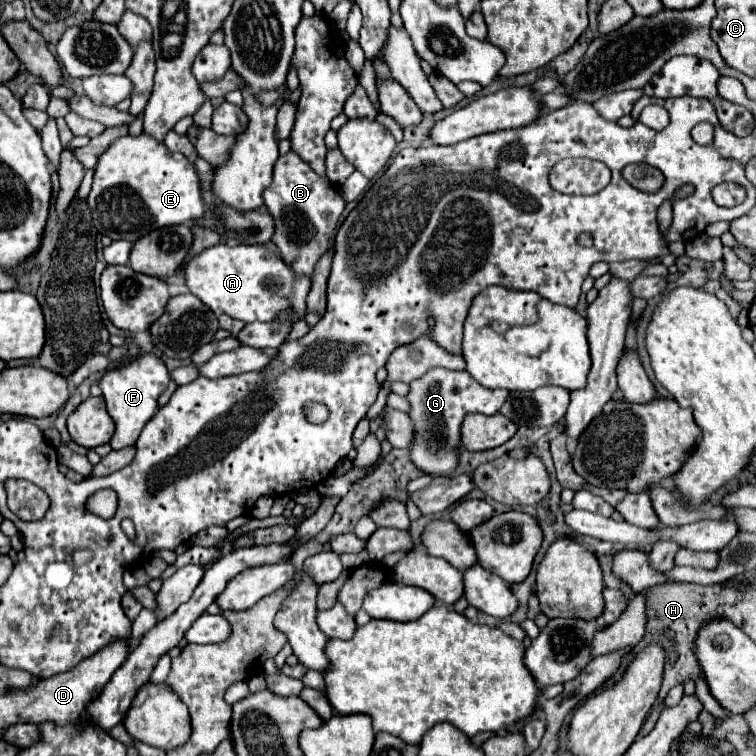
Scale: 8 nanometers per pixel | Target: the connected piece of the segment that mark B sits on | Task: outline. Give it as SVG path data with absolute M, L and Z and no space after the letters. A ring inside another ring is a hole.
M288 151L286 155L282 155L278 159L278 163L274 167L274 181L264 191L262 199L264 199L264 205L268 207L268 211L274 219L276 231L272 235L272 243L278 247L282 261L294 271L294 275L304 275L304 277L312 279L314 267L320 261L320 257L328 251L330 239L332 239L332 235L336 233L336 227L338 227L338 219L340 219L340 215L346 207L338 189L330 187L330 181L326 177L318 175L316 171L312 171L312 167L306 161L302 161L294 151Z

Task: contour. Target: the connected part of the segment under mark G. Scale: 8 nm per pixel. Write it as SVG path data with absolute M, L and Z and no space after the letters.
M434 367L426 371L420 379L410 383L410 391L406 395L410 403L410 419L414 423L414 441L410 445L410 461L424 473L430 475L452 475L458 467L458 445L460 443L440 443L442 435L458 435L460 425L468 413L494 415L504 405L508 391L486 389L476 383L468 371L450 371L444 367Z

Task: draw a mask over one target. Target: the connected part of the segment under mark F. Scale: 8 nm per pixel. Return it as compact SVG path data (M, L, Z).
M144 353L138 355L134 361L118 367L118 369L108 369L102 379L100 379L100 389L102 389L102 397L106 401L108 413L116 423L116 433L110 441L112 449L124 449L136 443L142 427L150 421L150 417L156 411L158 405L158 395L162 391L166 391L170 383L170 375L168 369L164 365L164 361L154 355L154 353Z

